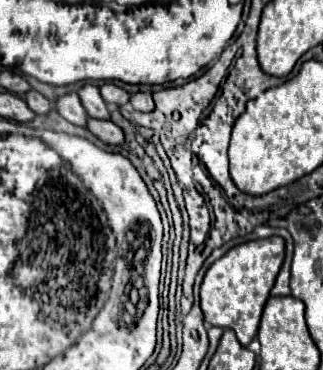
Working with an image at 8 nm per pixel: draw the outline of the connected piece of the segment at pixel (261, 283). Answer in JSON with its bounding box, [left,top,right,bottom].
[201,236,285,346]

